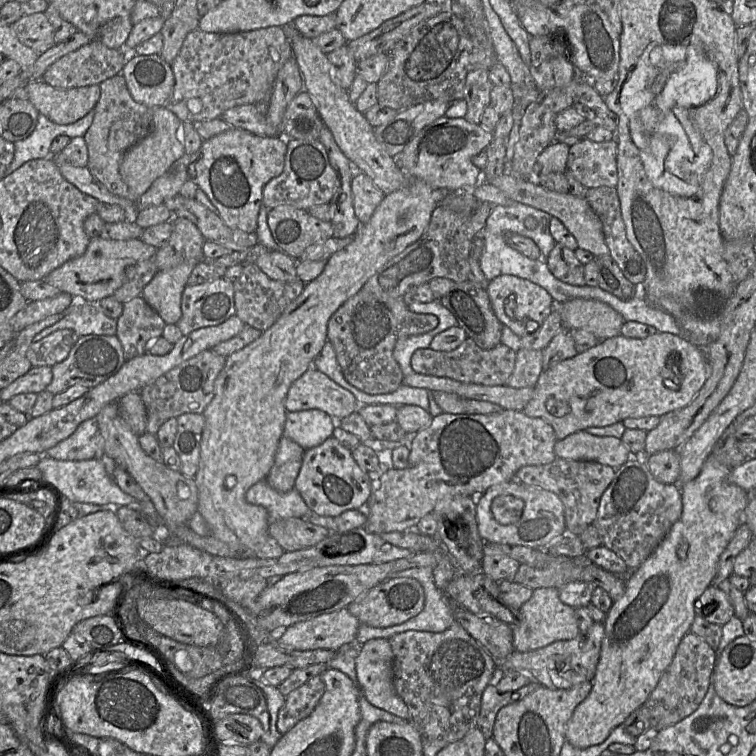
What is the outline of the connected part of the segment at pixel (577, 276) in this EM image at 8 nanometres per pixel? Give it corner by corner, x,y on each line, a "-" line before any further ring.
556,243
545,259
551,273
560,281
574,286
586,285
583,264
573,250

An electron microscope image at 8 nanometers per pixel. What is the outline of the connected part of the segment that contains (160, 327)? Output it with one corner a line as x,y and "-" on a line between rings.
142,296
123,303
122,313
116,322
116,336
126,360
148,352
149,344
163,336
166,325

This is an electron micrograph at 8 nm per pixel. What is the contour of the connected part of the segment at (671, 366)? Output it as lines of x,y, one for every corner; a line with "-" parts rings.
659,331
640,339
619,335
602,340
589,350
543,371
534,387
533,398
522,412
547,422
553,428
557,440
563,440
589,427
607,427
628,418
662,417
682,409
697,396
710,373
706,352
682,336

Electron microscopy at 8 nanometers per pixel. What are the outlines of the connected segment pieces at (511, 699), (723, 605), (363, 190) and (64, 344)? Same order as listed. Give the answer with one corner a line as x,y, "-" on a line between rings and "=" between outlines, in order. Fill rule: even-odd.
495,680
487,685
482,694
481,708
476,724
485,739
492,738
495,718
501,708
518,702
539,687
543,687
538,683
530,683
516,691
501,693
495,686
=
710,585
694,603
695,615
709,623
725,625
735,616
734,607
727,595
=
357,170
351,181
351,189
355,214
361,224
365,224
372,217
385,194
369,176
=
70,329
57,330
41,340
33,341
27,358
33,367
52,367
67,358
79,337

